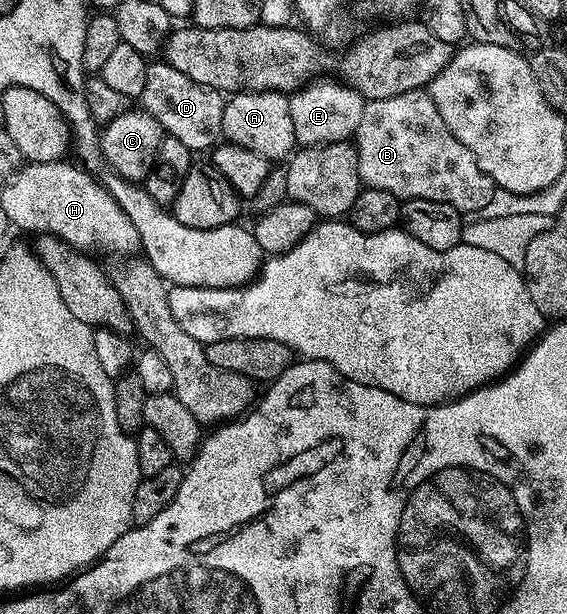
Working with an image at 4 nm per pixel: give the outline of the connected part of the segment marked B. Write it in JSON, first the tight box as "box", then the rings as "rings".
{"box":[355,89,493,215],"rings":[[[425,89],[368,102],[355,144],[362,186],[391,191],[391,195],[405,201],[431,199],[447,203],[462,215],[477,215],[491,200],[493,180],[481,170],[477,157],[451,135],[439,107]]]}

